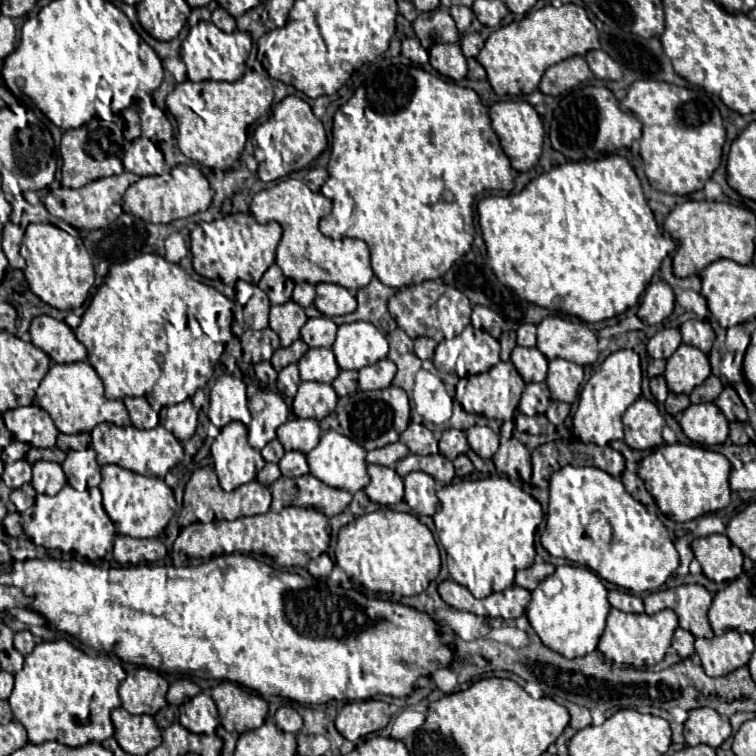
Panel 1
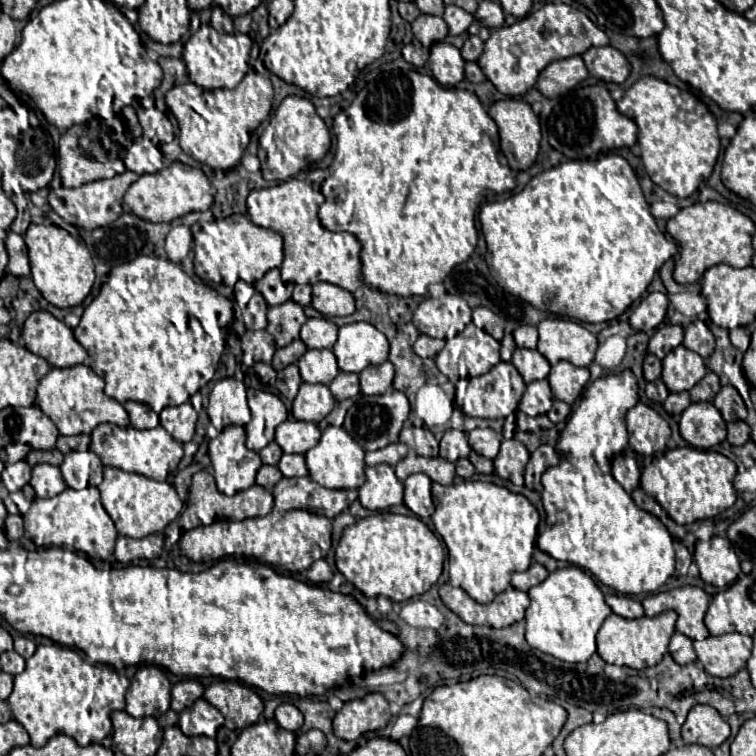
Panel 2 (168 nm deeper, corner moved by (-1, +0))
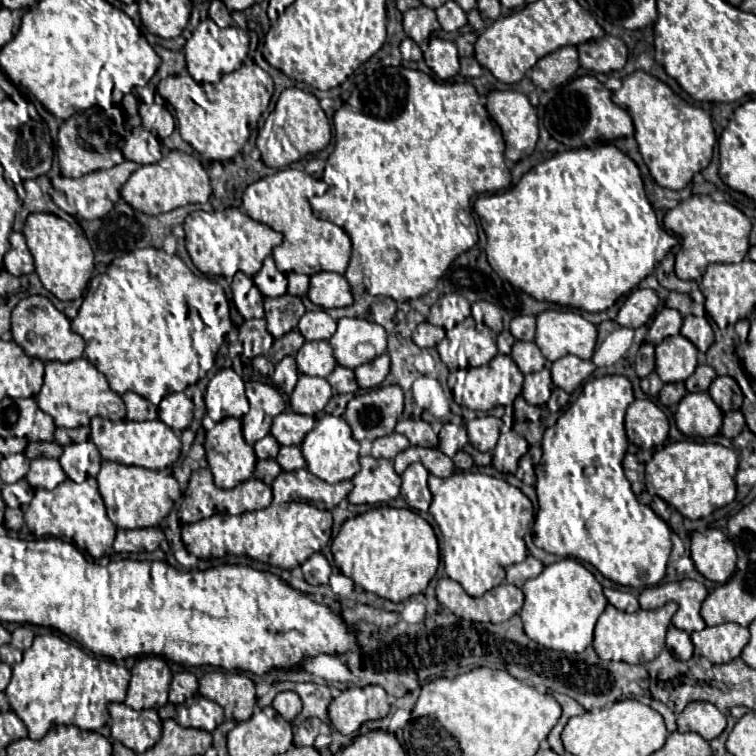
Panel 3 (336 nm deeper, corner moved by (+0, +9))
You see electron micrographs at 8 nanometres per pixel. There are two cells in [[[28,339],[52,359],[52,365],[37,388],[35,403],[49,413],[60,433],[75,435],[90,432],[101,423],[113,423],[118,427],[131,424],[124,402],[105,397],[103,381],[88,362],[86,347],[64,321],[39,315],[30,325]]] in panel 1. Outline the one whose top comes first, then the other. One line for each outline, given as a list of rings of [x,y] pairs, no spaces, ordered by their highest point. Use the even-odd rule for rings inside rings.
[[[49,315],[35,317],[28,331],[29,342],[45,351],[53,363],[65,364],[88,360],[87,349],[64,321]]]
[[[88,360],[52,363],[37,388],[35,403],[49,413],[60,433],[67,435],[90,432],[101,423],[113,423],[118,427],[131,424],[124,402],[105,397],[103,381]]]

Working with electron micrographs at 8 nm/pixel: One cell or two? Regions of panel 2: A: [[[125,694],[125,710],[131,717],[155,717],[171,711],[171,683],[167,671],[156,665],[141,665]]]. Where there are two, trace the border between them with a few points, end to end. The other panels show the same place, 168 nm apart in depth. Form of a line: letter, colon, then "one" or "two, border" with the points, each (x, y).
A: one

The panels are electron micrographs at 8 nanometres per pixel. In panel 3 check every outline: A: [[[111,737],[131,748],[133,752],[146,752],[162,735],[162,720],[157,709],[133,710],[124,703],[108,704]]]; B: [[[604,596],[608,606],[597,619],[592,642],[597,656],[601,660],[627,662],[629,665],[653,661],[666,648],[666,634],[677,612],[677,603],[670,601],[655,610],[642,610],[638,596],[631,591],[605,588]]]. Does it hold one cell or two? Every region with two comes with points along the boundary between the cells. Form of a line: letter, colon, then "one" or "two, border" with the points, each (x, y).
A: one
B: two, border (608, 604), (610, 603), (614, 607), (628, 612), (640, 609)

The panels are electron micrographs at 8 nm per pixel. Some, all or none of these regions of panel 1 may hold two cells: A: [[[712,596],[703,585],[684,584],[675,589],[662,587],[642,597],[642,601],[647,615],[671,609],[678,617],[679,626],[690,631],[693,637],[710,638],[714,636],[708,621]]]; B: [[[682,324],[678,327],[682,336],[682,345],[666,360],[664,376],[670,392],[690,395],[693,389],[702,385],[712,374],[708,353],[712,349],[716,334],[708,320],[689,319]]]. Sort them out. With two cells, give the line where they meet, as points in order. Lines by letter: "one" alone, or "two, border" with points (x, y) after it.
A: one
B: two, border (682, 344), (691, 344), (707, 354)

